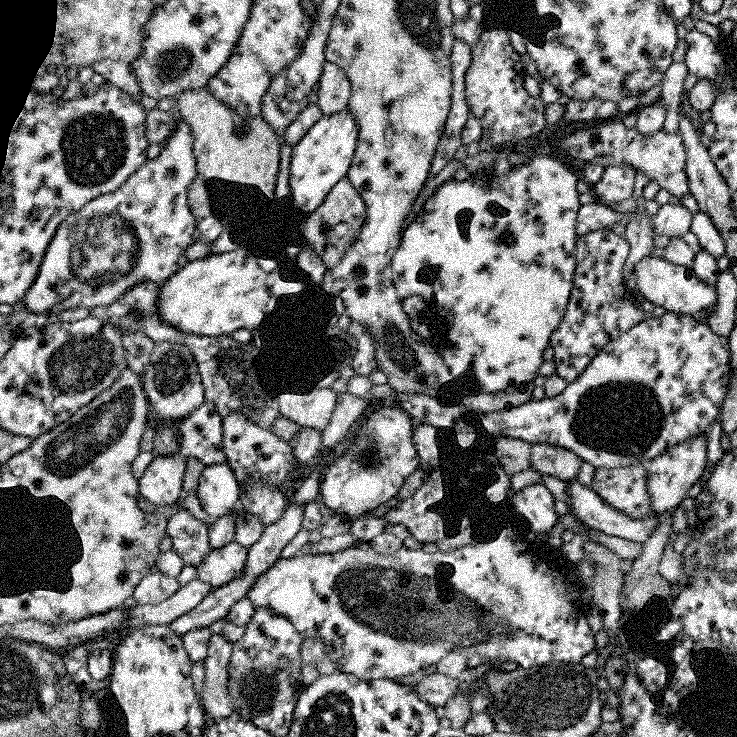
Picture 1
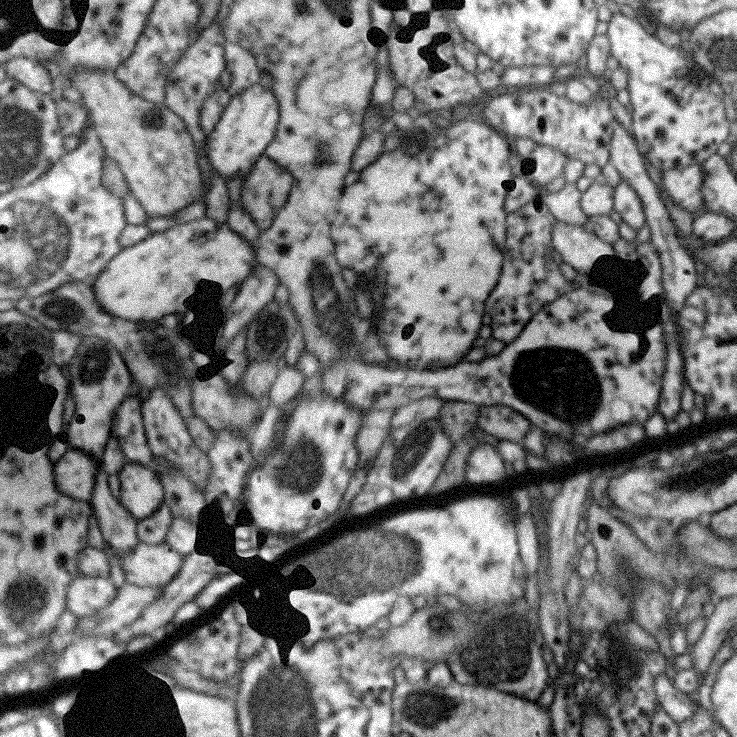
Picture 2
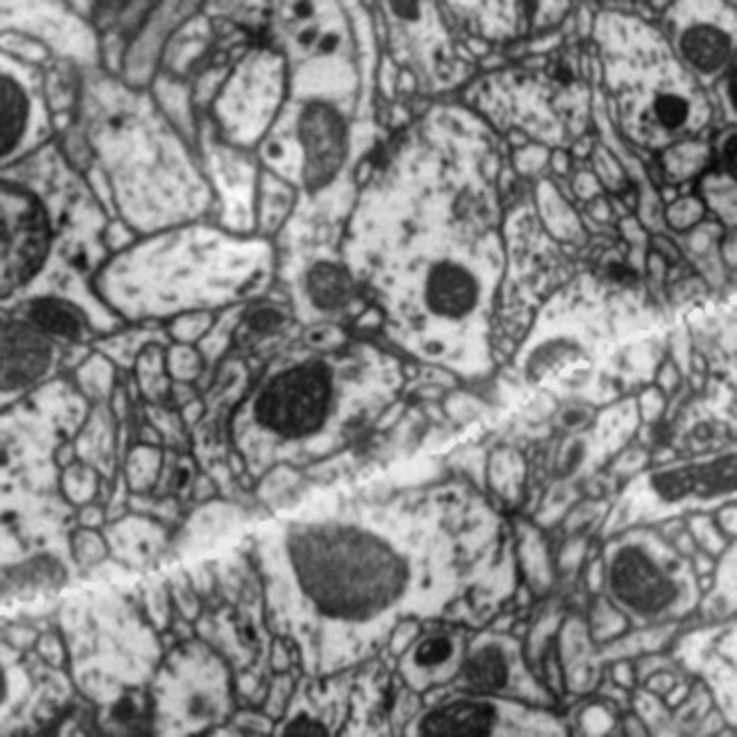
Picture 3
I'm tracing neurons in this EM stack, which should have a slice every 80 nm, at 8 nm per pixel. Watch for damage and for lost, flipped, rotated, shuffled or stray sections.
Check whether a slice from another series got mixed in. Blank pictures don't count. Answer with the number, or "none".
none

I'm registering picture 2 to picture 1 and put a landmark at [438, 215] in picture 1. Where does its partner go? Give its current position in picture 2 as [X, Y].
[372, 183]

